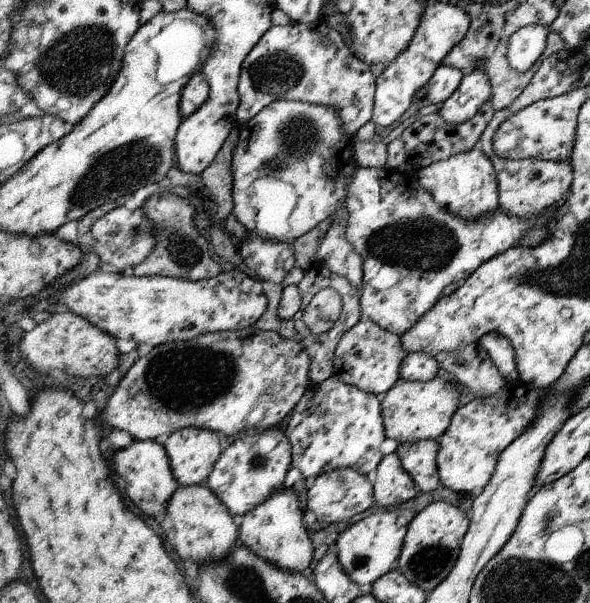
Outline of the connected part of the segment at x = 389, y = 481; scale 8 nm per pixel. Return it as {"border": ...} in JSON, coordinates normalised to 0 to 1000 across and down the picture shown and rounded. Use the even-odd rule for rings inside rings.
{"border":[[[669,750],[656,753],[644,765],[644,774],[632,789],[637,833],[649,841],[683,836],[712,819],[705,799]]]}

